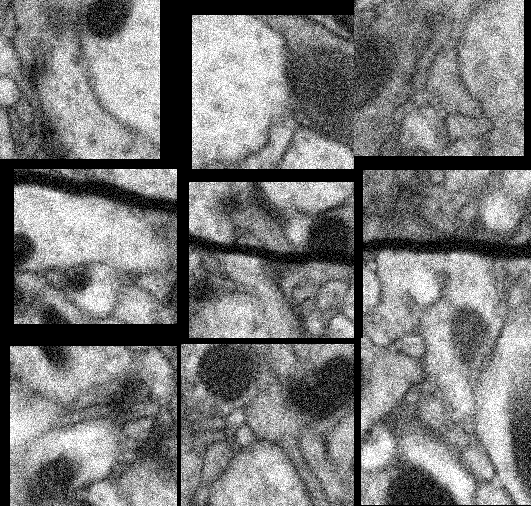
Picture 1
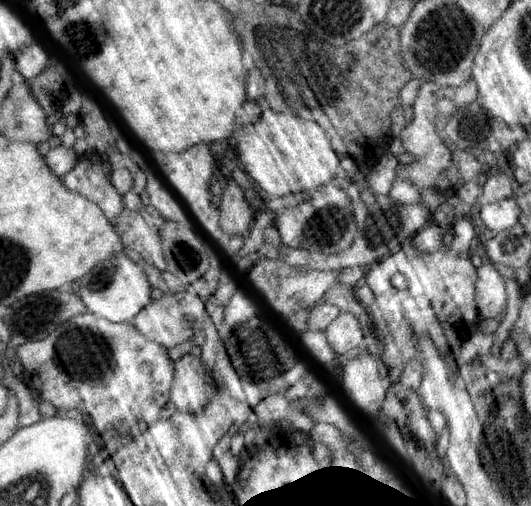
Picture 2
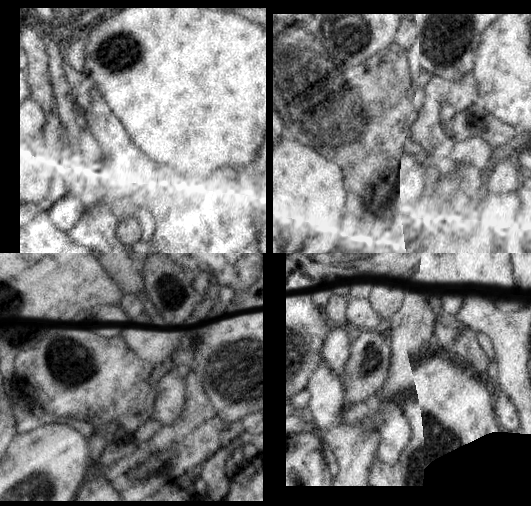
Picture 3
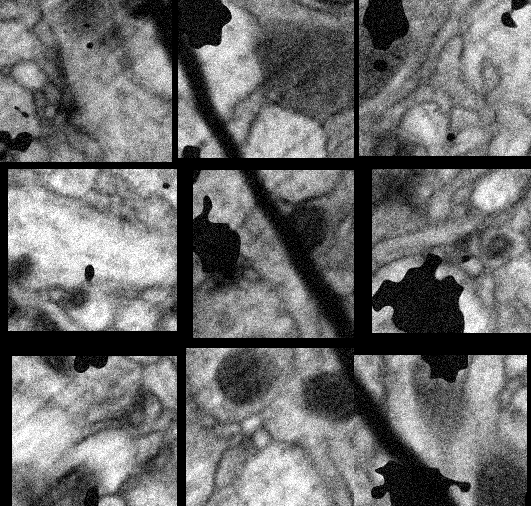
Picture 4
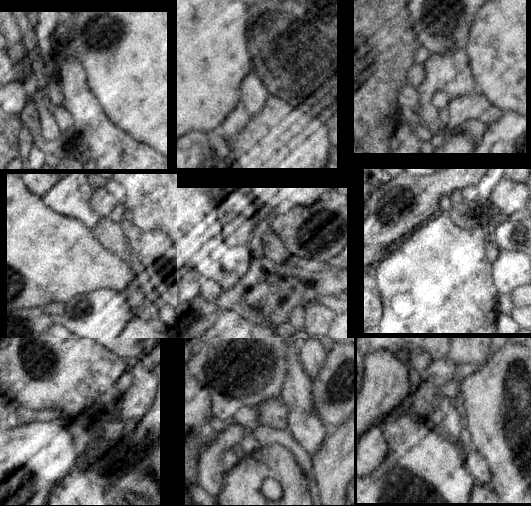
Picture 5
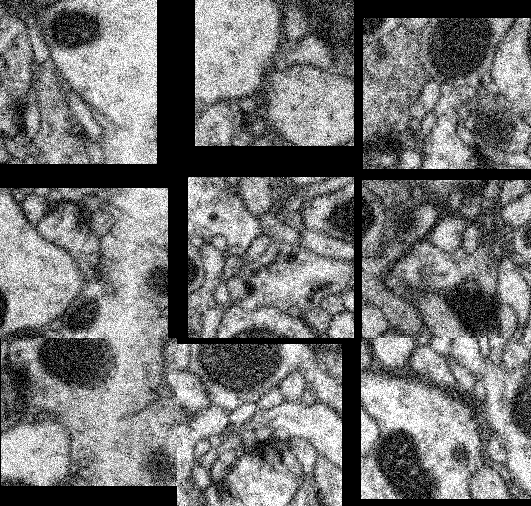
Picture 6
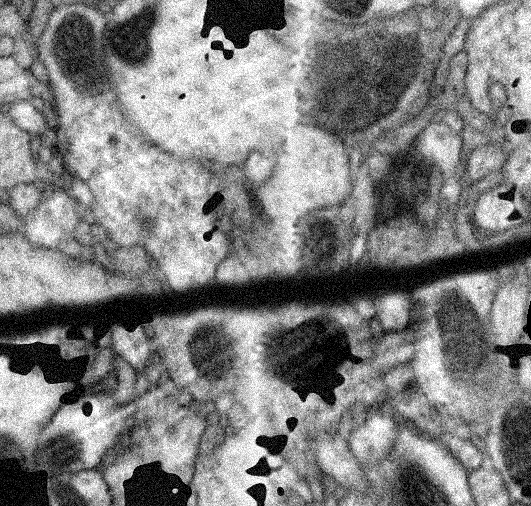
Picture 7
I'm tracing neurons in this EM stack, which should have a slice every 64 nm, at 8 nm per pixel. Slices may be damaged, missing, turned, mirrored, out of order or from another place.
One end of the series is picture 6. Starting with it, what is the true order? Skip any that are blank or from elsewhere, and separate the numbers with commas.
6, 2, 3, 5, 1, 4, 7

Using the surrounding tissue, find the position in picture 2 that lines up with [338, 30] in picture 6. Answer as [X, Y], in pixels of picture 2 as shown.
[303, 78]

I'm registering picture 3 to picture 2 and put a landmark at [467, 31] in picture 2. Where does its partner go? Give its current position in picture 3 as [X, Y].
[471, 30]

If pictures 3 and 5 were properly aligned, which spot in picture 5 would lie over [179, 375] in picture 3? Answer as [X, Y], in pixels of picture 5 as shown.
[155, 370]

